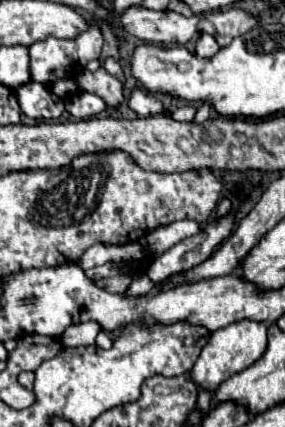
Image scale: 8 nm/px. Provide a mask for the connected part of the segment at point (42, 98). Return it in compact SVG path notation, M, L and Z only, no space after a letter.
M26 82L16 90L20 110L34 120L58 120L64 112L64 102L56 98L50 86Z

